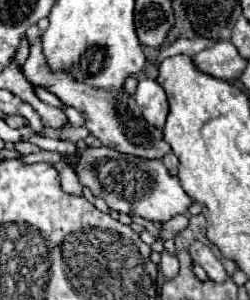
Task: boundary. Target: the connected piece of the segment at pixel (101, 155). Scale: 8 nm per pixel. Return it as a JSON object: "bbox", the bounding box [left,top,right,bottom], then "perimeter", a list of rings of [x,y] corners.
{"bbox":[67,145,191,223],"perimeter":[[[85,145],[79,147],[79,153],[81,153],[79,163],[73,163],[71,159],[67,159],[67,163],[75,167],[81,185],[89,187],[95,197],[101,197],[109,205],[109,209],[129,215],[141,215],[155,223],[165,223],[179,213],[187,213],[191,199],[181,189],[179,179],[167,171],[161,159],[123,155],[111,147],[85,149]]]}

